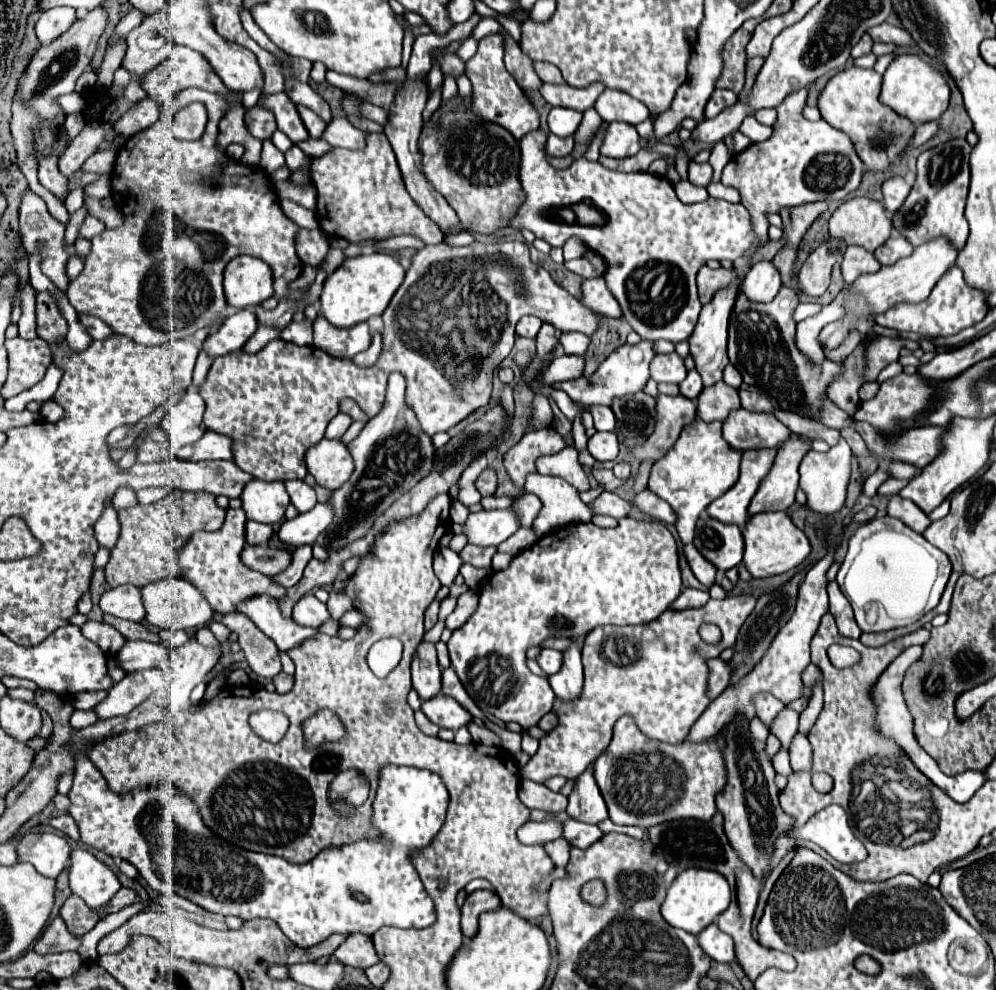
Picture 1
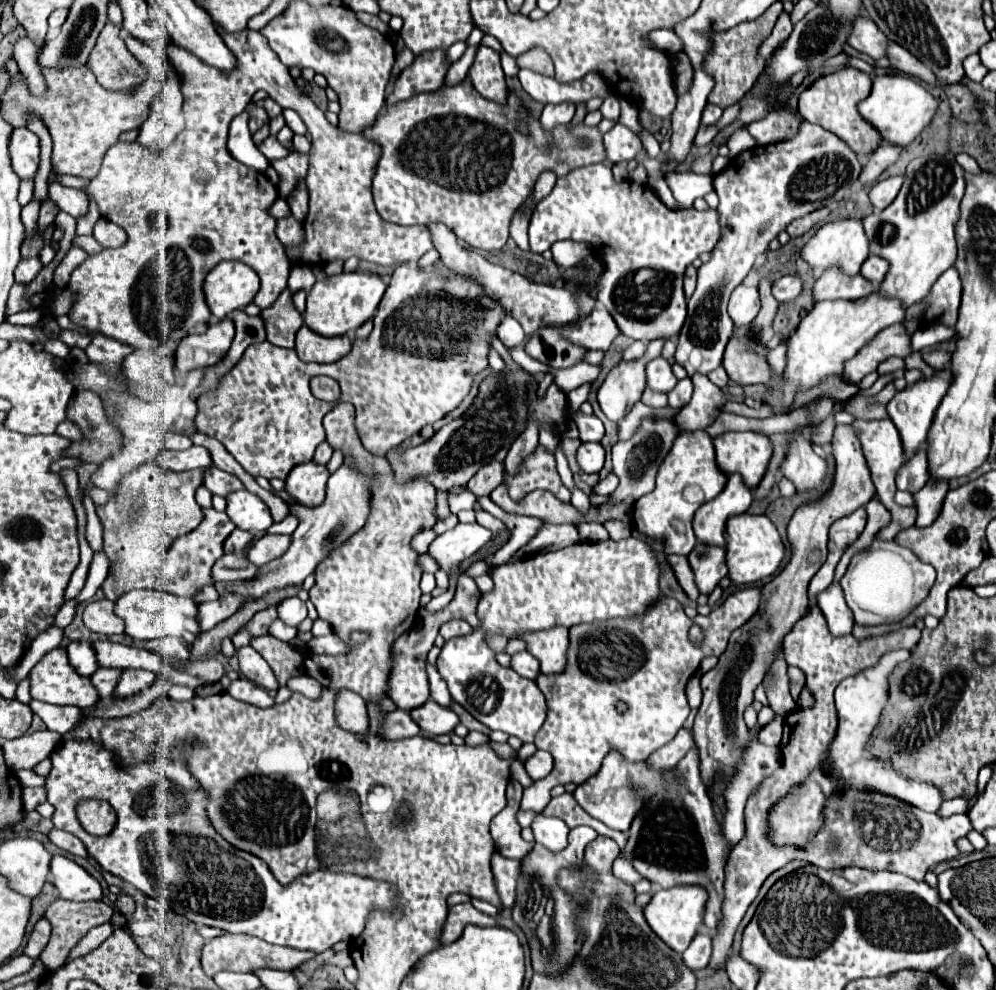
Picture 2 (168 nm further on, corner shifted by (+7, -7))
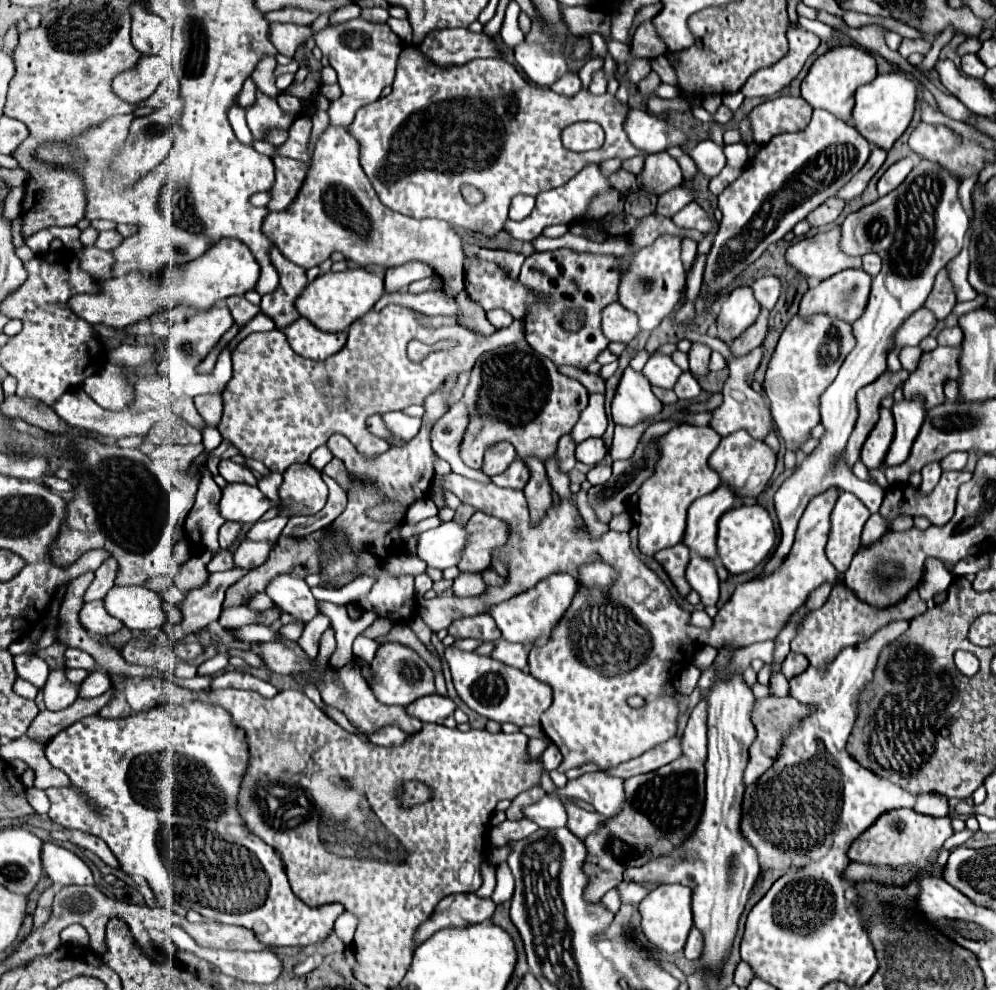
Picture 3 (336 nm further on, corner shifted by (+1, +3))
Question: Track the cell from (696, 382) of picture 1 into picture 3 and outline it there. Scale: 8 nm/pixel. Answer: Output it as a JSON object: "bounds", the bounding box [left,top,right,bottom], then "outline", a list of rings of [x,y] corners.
{"bounds":[674,372,702,400],"outline":[[[682,372],[682,376],[678,378],[678,382],[674,386],[674,392],[682,400],[696,400],[700,396],[702,388],[700,388],[698,380],[690,372]]]}

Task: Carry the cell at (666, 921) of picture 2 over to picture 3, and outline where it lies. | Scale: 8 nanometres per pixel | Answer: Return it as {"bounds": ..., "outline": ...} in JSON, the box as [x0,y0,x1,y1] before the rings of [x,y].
{"bounds":[640,884,692,954],"outline":[[[662,884],[654,888],[642,902],[640,902],[640,914],[642,914],[642,932],[648,938],[650,944],[658,946],[660,950],[668,954],[682,952],[686,944],[686,936],[690,934],[692,922],[692,890],[682,884]]]}

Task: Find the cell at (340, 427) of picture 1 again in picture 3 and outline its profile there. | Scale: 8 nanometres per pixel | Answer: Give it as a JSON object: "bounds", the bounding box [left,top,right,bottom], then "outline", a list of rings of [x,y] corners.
{"bounds":[308,444,332,470],"outline":[[[324,444],[324,446],[320,446],[320,448],[316,448],[316,450],[312,452],[312,456],[310,456],[308,462],[310,462],[316,470],[322,470],[330,460],[332,460],[332,452],[330,452],[328,446]]]}

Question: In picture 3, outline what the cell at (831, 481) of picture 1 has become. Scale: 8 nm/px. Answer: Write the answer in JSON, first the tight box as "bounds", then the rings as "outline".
{"bounds":[764,314,856,452],"outline":[[[814,314],[806,318],[794,316],[788,322],[772,354],[764,380],[764,392],[770,398],[772,418],[788,450],[800,452],[800,448],[810,440],[812,428],[820,422],[818,396],[826,386],[832,384],[854,344],[856,340],[852,334],[852,324],[846,320],[834,320],[826,314]]]}

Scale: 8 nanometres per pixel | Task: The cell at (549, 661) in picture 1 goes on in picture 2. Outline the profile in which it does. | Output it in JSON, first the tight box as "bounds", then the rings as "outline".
{"bounds":[510,652,540,680],"outline":[[[516,652],[510,660],[510,668],[520,674],[522,678],[530,678],[534,680],[536,674],[540,672],[540,664],[536,662],[536,658],[532,658],[532,654],[528,652]]]}

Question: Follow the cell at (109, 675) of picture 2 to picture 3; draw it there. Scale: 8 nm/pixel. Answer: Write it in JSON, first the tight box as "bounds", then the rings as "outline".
{"bounds":[80,672,112,698],"outline":[[[92,672],[80,686],[80,698],[94,698],[94,696],[100,696],[104,694],[106,690],[112,688],[112,680],[110,680],[110,674],[106,672]]]}

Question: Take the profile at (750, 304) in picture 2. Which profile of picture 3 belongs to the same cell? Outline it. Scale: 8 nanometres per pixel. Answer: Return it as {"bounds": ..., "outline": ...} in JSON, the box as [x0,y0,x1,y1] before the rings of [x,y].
{"bounds":[718,286,760,342],"outline":[[[748,286],[734,288],[722,302],[722,310],[718,314],[718,338],[724,342],[732,342],[740,336],[750,324],[756,322],[760,312],[758,300],[754,300],[754,292]]]}

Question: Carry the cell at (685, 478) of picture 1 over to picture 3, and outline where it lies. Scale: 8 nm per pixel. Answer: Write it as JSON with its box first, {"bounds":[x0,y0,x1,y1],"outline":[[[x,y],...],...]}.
{"bounds":[629,426,720,556],"outline":[[[676,426],[668,434],[662,436],[660,452],[662,458],[656,464],[656,472],[648,478],[642,488],[633,494],[629,501],[634,507],[634,513],[629,513],[634,524],[638,526],[638,546],[646,556],[654,556],[656,552],[680,544],[686,532],[686,512],[688,506],[706,494],[714,492],[720,486],[720,476],[710,468],[708,458],[720,444],[720,436],[710,426]]]}

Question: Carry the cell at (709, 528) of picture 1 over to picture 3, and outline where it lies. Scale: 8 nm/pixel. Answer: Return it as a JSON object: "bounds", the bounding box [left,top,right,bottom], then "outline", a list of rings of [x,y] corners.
{"bounds":[686,554,718,606],"outline":[[[692,554],[686,578],[690,586],[702,596],[704,606],[712,606],[718,602],[718,574],[714,560],[706,560],[698,554]]]}

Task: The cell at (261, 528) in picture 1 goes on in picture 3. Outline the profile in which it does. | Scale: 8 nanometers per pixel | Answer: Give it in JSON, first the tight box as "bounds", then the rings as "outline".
{"bounds":[220,522,242,548],"outline":[[[226,522],[220,528],[220,548],[230,548],[234,544],[234,540],[238,538],[240,530],[242,530],[242,524],[238,524],[238,522]]]}

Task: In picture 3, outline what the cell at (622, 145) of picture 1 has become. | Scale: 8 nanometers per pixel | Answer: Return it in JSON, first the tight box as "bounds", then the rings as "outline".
{"bounds":[624,108,686,154],"outline":[[[632,108],[628,112],[624,130],[626,130],[630,142],[646,154],[662,152],[670,146],[682,146],[686,140],[682,130],[674,128],[660,116],[654,116],[650,112],[636,110],[636,108]]]}

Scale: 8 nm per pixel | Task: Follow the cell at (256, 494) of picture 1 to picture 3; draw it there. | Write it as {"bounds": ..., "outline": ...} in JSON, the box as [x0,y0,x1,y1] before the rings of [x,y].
{"bounds":[220,484,272,524],"outline":[[[226,484],[226,488],[222,490],[220,514],[226,520],[254,524],[268,512],[270,506],[272,502],[266,496],[262,496],[258,486]]]}

